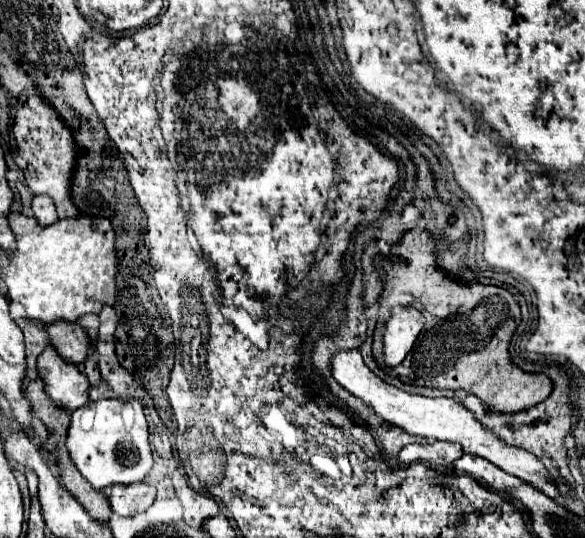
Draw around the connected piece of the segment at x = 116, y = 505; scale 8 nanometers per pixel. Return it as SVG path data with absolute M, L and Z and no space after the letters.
M141 482L131 486L111 486L109 506L119 516L135 516L145 512L155 500L155 488Z

